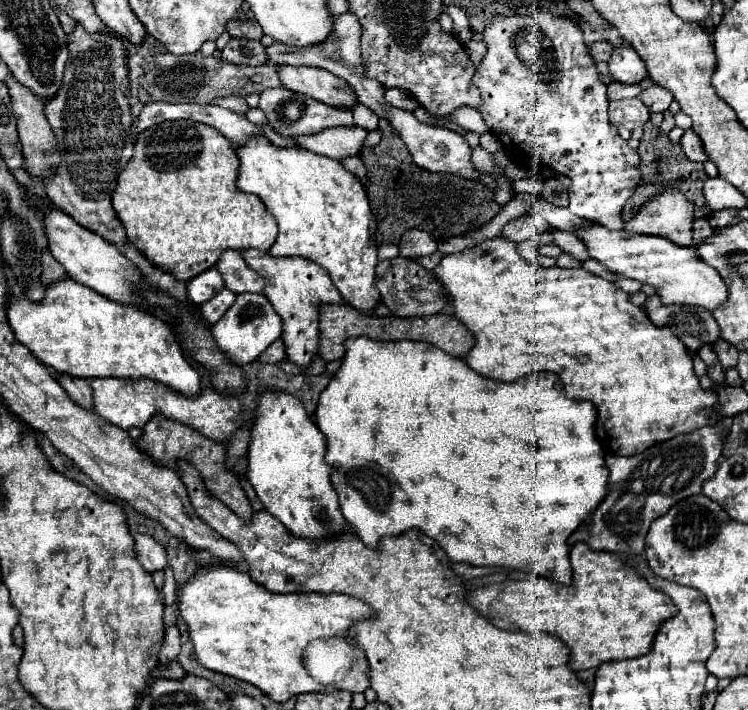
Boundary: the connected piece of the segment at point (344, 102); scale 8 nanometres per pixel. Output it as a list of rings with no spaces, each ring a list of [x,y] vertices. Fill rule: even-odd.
[[[276,66],[276,72],[282,86],[312,96],[314,100],[320,100],[324,104],[352,108],[358,102],[350,84],[328,70],[320,70],[314,66]]]

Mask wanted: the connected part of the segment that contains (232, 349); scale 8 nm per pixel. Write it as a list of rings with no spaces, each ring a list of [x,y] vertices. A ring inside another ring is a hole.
[[[246,294],[236,296],[234,304],[226,310],[222,320],[212,326],[212,336],[218,344],[218,348],[230,358],[230,362],[238,366],[246,366],[252,360],[256,360],[274,340],[278,340],[282,334],[282,320],[272,308],[270,300],[264,294]]]

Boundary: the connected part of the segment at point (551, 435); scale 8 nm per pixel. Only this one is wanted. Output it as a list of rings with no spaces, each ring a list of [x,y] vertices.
[[[366,336],[350,338],[346,340],[342,366],[320,394],[314,418],[328,440],[328,450],[324,456],[326,464],[330,464],[334,472],[340,472],[344,476],[344,486],[336,486],[336,490],[344,488],[338,490],[340,510],[366,546],[376,548],[378,540],[386,534],[396,536],[410,528],[418,528],[426,536],[434,538],[452,562],[466,562],[470,566],[508,566],[516,570],[536,572],[562,584],[570,584],[572,568],[568,560],[566,540],[584,520],[588,520],[596,504],[600,504],[600,500],[606,496],[608,470],[604,468],[604,450],[594,434],[594,404],[566,398],[558,374],[536,372],[514,382],[498,382],[476,374],[462,358],[454,358],[426,342],[380,342],[368,340]]]

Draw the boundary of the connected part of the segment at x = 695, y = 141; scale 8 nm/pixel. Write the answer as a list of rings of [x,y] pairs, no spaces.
[[[692,130],[684,132],[684,136],[680,140],[680,146],[690,160],[694,160],[694,162],[706,162],[708,160],[708,156],[704,154],[704,148],[702,148],[702,140]]]

